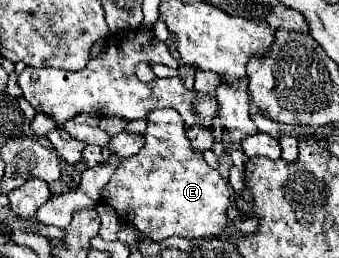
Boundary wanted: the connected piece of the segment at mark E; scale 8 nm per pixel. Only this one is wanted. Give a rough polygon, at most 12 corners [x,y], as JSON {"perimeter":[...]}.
{"perimeter":[[175,109],[101,199],[153,241],[215,237],[229,185]]}

